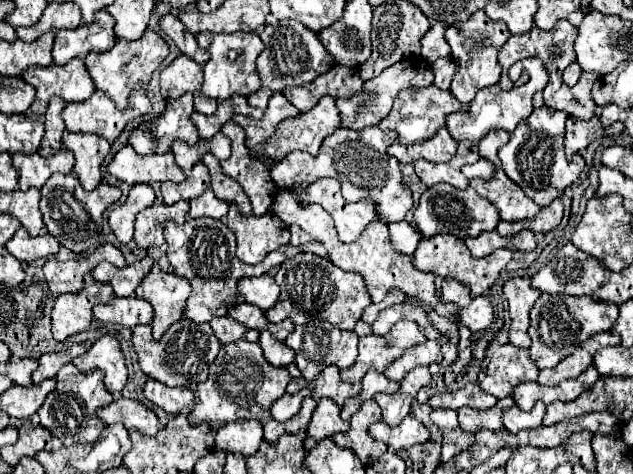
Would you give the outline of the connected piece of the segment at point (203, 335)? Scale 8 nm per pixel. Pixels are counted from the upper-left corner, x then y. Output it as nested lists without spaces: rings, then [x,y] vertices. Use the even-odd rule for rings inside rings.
[[[183,317],[181,321],[171,325],[171,331],[165,333],[161,341],[155,341],[151,337],[151,325],[137,325],[133,329],[133,347],[139,357],[141,371],[145,375],[171,387],[181,385],[181,387],[189,387],[191,391],[195,391],[197,385],[205,381],[209,365],[217,357],[221,343],[217,341],[209,323],[195,323]]]

